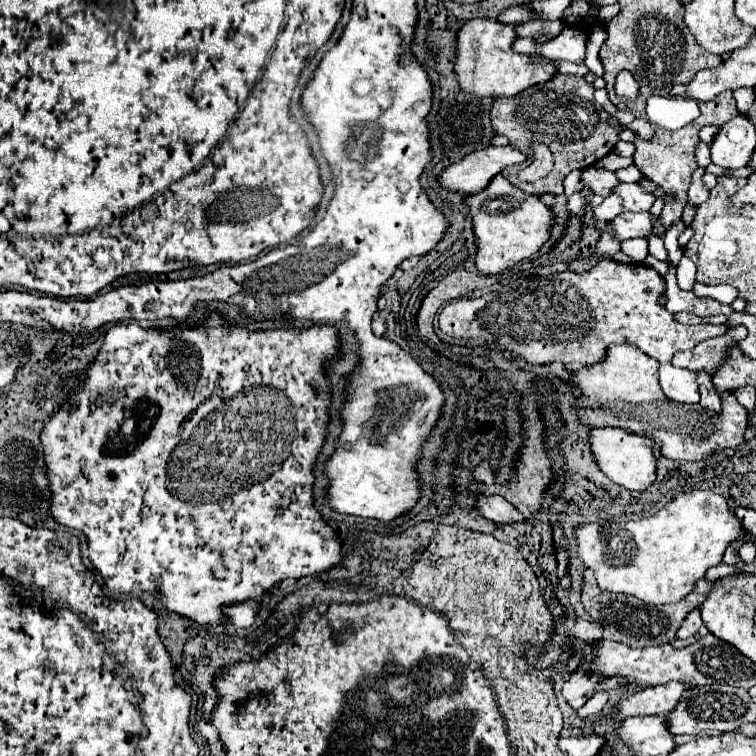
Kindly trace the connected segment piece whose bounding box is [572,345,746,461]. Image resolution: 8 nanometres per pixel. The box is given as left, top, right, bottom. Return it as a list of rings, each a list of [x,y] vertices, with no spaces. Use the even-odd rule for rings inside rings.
[[[610,345],[608,357],[582,371],[572,373],[572,383],[580,391],[576,411],[590,427],[620,427],[630,433],[648,433],[660,441],[660,451],[676,461],[702,461],[720,449],[736,447],[744,441],[746,413],[734,393],[722,391],[722,409],[712,413],[700,405],[684,405],[666,399],[658,385],[660,363],[642,355],[638,347]]]

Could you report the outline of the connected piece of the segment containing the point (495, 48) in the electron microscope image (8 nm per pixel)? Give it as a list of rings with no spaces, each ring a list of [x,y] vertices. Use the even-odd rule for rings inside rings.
[[[472,19],[458,31],[458,59],[456,73],[462,91],[476,97],[514,97],[530,85],[546,83],[558,73],[556,61],[540,59],[532,61],[530,55],[516,53],[512,49],[520,35],[514,25],[504,25],[496,19]]]

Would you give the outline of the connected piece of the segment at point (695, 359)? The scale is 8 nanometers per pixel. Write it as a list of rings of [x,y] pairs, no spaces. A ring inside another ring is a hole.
[[[738,325],[738,327],[730,327],[724,335],[720,337],[712,337],[706,339],[702,343],[698,343],[694,349],[688,351],[680,351],[672,357],[672,365],[674,367],[682,367],[682,369],[690,369],[694,373],[698,371],[706,371],[710,375],[714,375],[718,371],[718,367],[726,361],[728,357],[728,349],[736,347],[738,341],[742,341],[746,337],[746,327]]]

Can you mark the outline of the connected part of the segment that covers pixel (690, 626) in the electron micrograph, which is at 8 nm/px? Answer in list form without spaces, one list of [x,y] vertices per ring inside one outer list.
[[[700,609],[690,611],[690,615],[686,617],[686,621],[682,623],[682,627],[678,629],[678,639],[688,639],[692,635],[696,635],[702,627],[702,619],[700,619]]]

